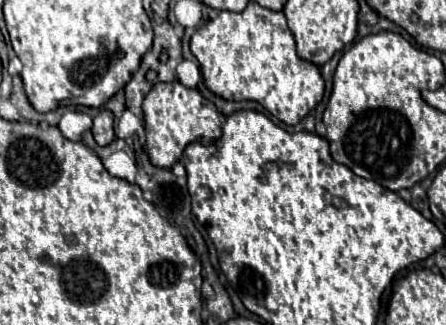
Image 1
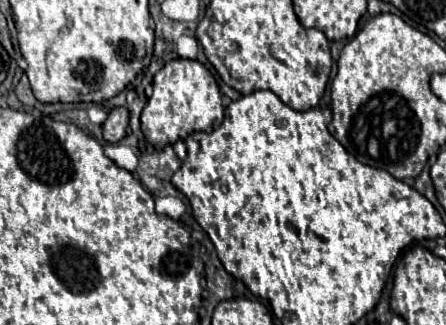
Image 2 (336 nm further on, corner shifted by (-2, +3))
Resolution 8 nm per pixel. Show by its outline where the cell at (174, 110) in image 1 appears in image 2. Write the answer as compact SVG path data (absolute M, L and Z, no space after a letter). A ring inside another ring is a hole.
M170 59L152 81L152 97L142 111L142 131L146 139L162 149L174 145L178 139L186 139L194 131L214 131L224 121L224 107L220 101L220 89L214 75L206 65L192 59Z

